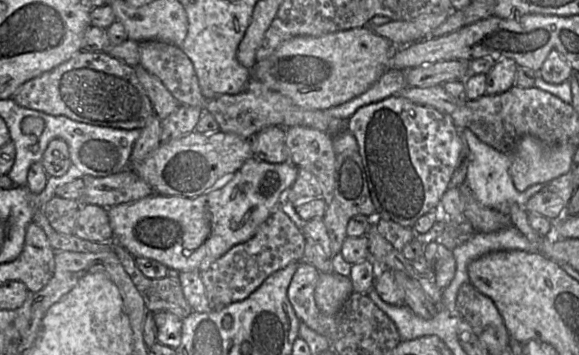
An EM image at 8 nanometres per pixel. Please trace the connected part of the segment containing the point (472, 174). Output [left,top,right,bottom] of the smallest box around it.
[462,128,545,214]

